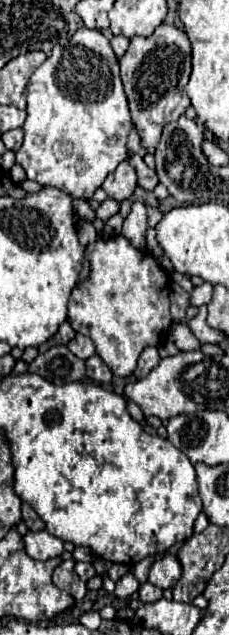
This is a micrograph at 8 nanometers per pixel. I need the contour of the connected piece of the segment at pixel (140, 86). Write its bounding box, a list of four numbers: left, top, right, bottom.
[119,24,191,154]

